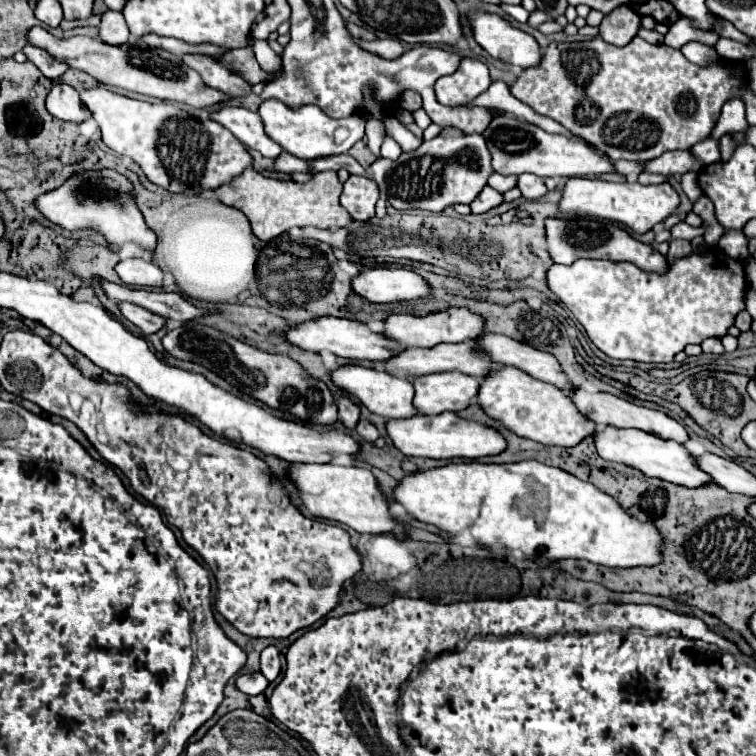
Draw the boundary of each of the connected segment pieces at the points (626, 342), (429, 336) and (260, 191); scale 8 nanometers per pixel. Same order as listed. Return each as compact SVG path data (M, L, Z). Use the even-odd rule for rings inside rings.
M710 247L704 249L702 253L690 253L686 257L674 259L668 267L666 273L648 273L638 269L634 263L612 263L612 261L594 261L594 259L578 259L572 265L552 265L548 271L548 287L552 293L556 293L556 297L572 311L572 315L582 323L582 327L586 329L586 335L590 337L590 341L608 357L612 359L632 359L638 363L670 363L680 351L684 351L686 345L700 345L704 339L708 337L716 337L722 339L728 329L734 325L734 319L740 311L746 309L746 291L748 291L748 283L746 283L746 273L742 273L742 261L732 259L730 255L726 255L722 249L718 247Z
M450 307L440 313L430 313L426 317L414 317L414 315L388 315L386 319L386 337L392 337L394 341L402 343L408 349L416 347L432 347L440 343L462 343L468 339L476 339L478 335L486 333L486 321L484 317L472 313L466 307Z
M246 169L242 177L234 177L230 185L220 185L218 189L214 189L214 193L218 201L234 209L240 209L248 217L252 231L260 241L270 241L294 227L314 225L318 229L332 229L332 227L346 227L348 223L352 223L350 213L346 213L338 203L342 185L336 183L334 171L322 171L312 175L308 183L296 183L296 181L270 179L254 169Z

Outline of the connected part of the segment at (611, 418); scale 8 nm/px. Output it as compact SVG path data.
M578 389L572 395L572 401L578 407L578 411L586 413L586 417L592 419L598 427L612 425L612 427L618 427L618 429L640 429L640 431L646 431L646 433L654 433L656 437L662 437L662 439L674 439L678 443L686 443L690 439L688 433L686 433L686 429L678 421L674 421L672 417L668 417L666 413L634 405L634 403L624 401L620 397L614 397L610 393L588 393L584 389Z

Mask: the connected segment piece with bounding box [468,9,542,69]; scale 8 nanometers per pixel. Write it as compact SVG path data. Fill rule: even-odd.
M468 11L468 23L472 27L472 33L474 33L474 39L476 43L486 49L494 59L500 59L504 63L510 63L510 65L518 65L522 69L526 67L532 67L532 65L538 65L540 63L540 45L536 43L536 39L516 27L512 27L506 19L502 19L500 15L496 13L486 13L486 11Z

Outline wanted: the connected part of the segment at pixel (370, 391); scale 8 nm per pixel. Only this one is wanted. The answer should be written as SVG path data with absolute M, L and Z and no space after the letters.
M346 365L346 367L338 367L332 371L332 381L340 389L344 389L348 395L352 395L356 401L364 403L370 413L376 413L384 419L410 419L410 417L418 415L416 407L412 405L414 385L406 379L398 379L398 377L388 375L384 371L366 369L360 365Z

